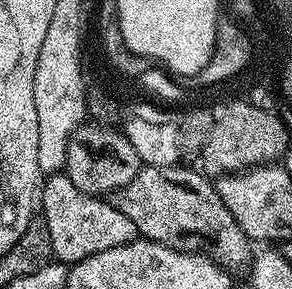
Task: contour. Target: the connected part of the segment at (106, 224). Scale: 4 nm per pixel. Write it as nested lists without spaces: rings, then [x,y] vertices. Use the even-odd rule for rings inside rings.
[[[48,175],[42,181],[41,196],[42,192],[41,217],[48,226],[52,254],[56,261],[70,266],[93,254],[101,254],[101,250],[113,250],[113,246],[125,246],[130,240],[136,239],[133,218],[125,218],[125,214],[121,214],[121,210],[117,210],[114,203],[77,190],[70,176]]]

